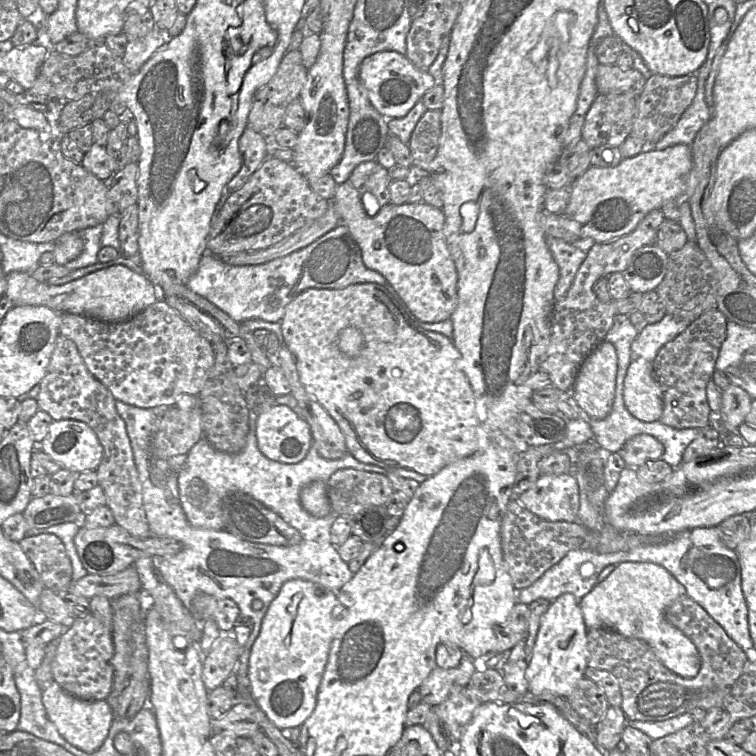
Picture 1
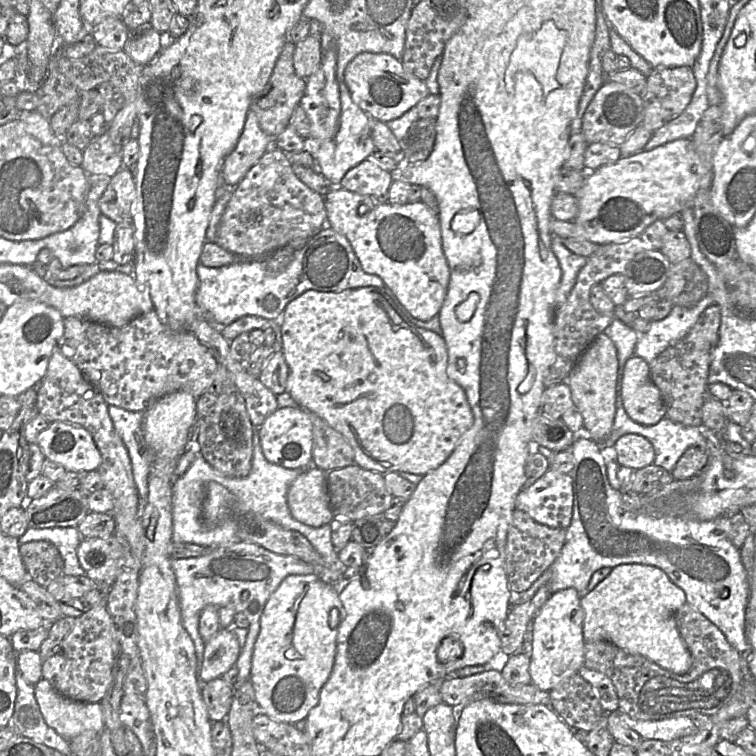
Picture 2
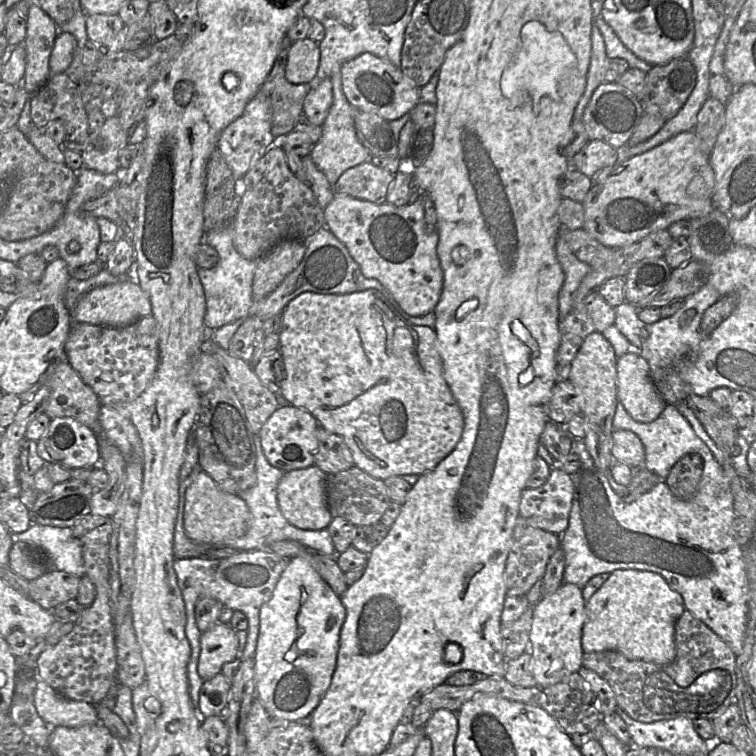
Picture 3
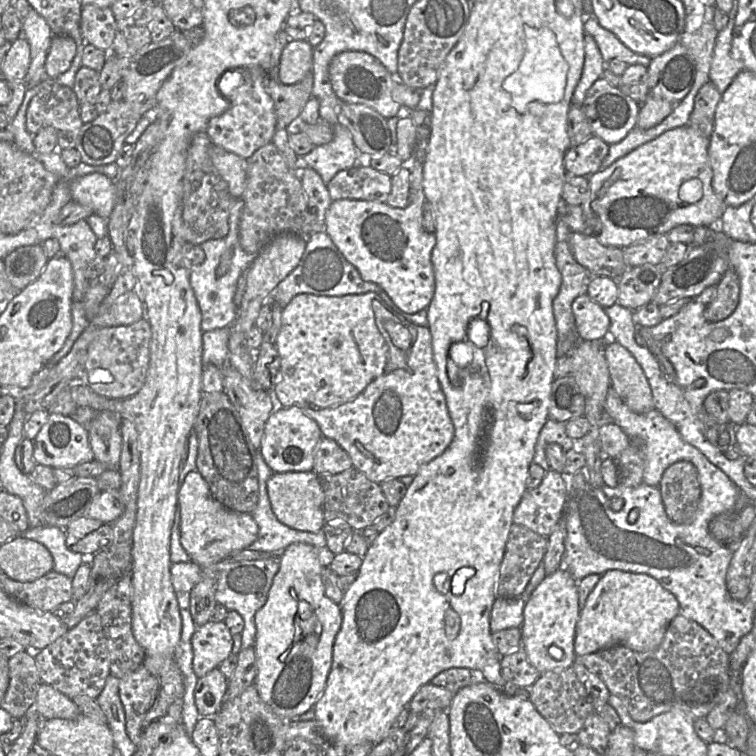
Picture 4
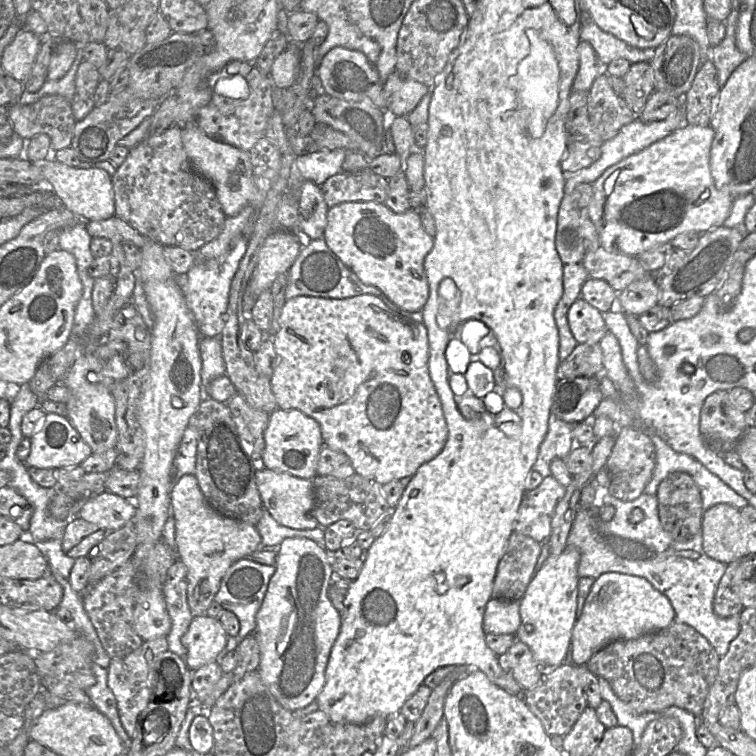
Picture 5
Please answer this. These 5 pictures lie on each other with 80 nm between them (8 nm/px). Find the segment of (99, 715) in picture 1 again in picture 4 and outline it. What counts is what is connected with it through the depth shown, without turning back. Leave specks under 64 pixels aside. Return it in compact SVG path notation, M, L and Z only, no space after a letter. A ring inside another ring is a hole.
M43 682L38 688L35 707L43 719L75 719L81 714L71 698Z

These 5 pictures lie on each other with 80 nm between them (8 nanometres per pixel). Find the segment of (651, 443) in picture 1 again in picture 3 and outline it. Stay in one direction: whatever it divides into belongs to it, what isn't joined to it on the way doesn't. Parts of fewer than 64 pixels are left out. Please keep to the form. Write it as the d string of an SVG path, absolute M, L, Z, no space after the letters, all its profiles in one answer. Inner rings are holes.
M613 430L611 455L614 461L632 469L643 467L645 450L640 438L628 430Z

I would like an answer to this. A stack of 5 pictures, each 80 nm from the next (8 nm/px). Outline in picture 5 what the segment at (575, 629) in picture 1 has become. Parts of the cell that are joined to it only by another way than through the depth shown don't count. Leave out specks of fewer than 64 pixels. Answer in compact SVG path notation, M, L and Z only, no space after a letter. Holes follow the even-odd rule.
M569 544L561 554L550 555L533 575L519 601L521 623L515 638L529 647L546 670L563 665L571 647L572 631L577 621L579 560L580 551Z

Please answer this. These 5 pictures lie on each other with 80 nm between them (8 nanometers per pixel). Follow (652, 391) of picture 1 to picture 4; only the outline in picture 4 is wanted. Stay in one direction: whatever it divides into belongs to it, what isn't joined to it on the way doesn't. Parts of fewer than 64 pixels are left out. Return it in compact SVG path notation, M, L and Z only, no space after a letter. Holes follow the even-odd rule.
M615 340L605 344L611 387L622 401L635 413L654 409L653 396L648 380L633 355Z

